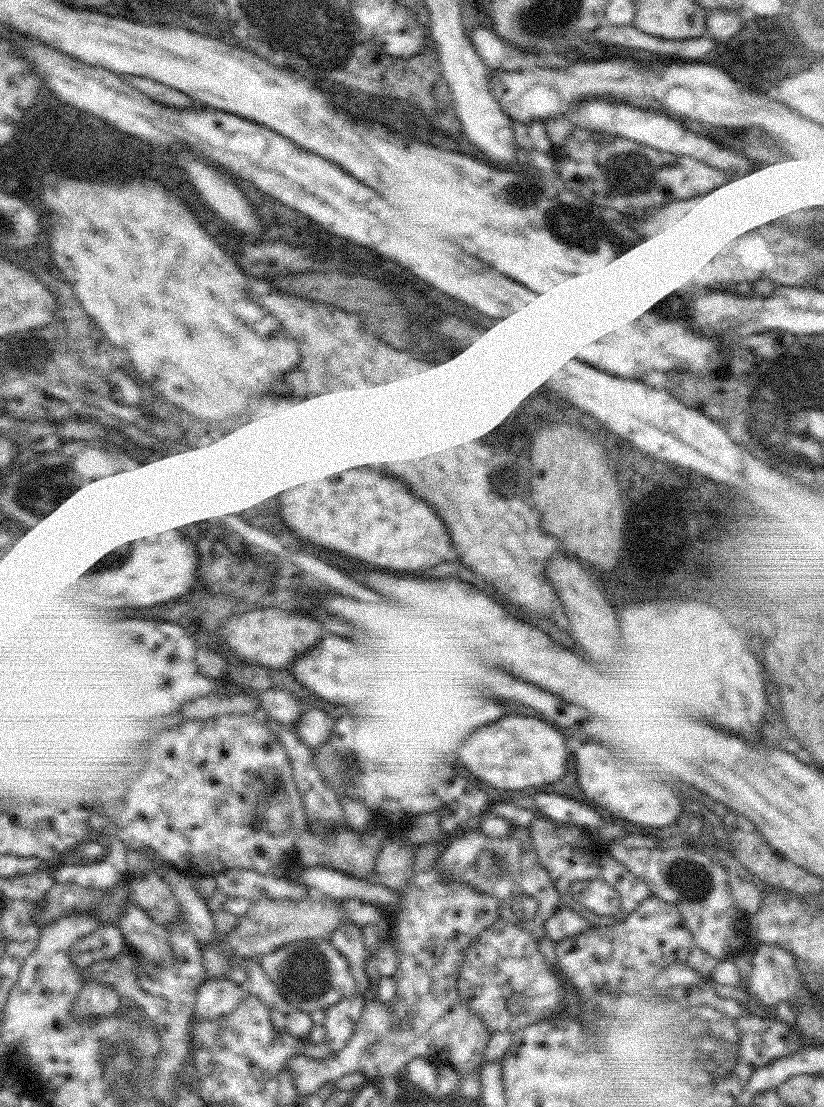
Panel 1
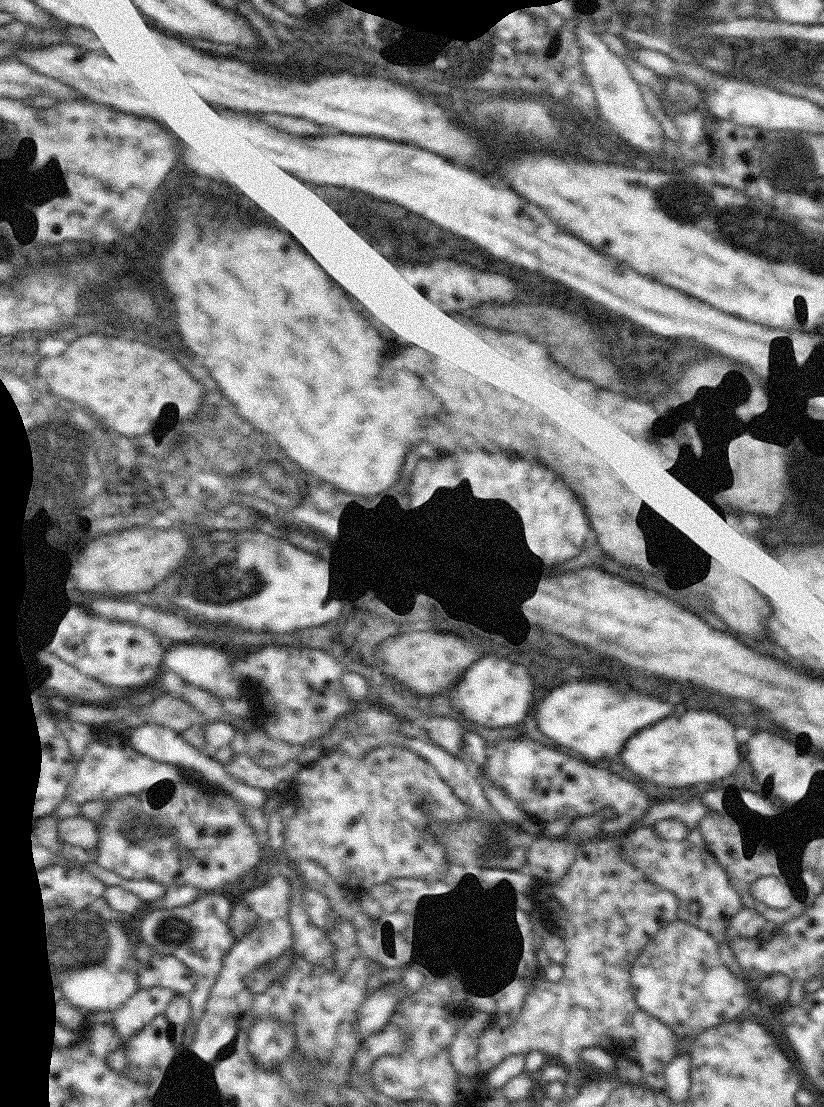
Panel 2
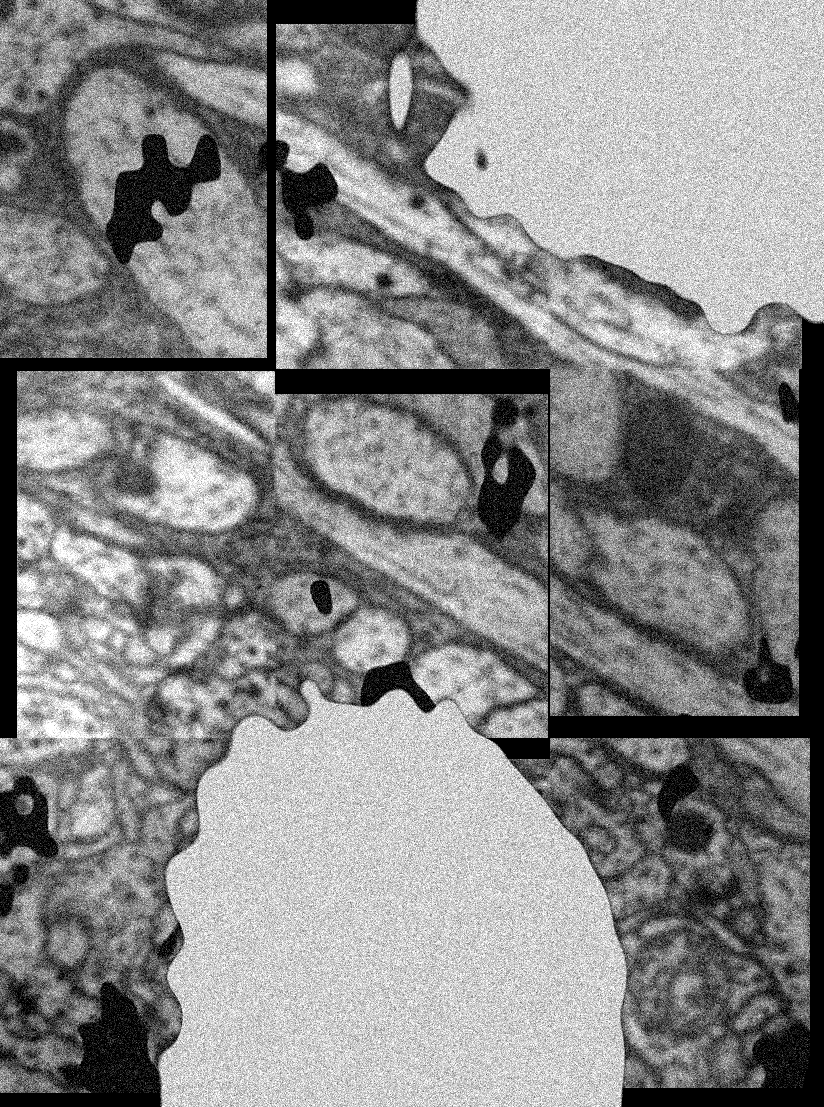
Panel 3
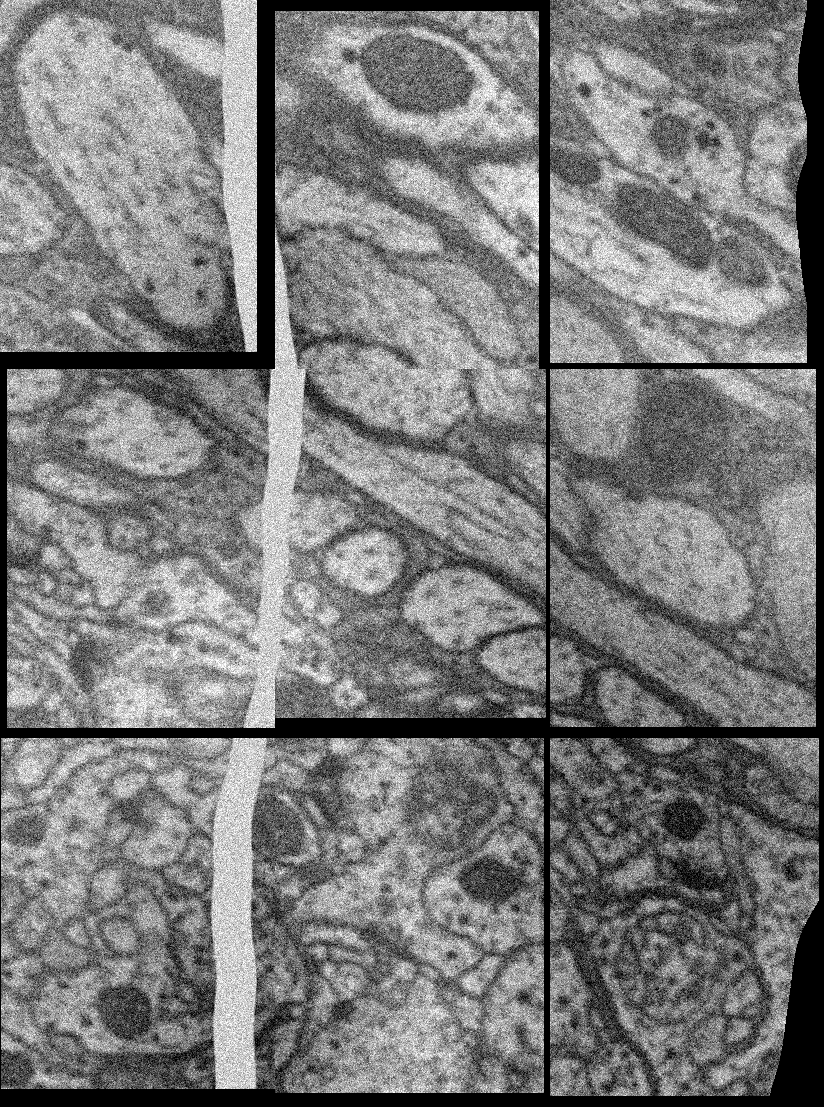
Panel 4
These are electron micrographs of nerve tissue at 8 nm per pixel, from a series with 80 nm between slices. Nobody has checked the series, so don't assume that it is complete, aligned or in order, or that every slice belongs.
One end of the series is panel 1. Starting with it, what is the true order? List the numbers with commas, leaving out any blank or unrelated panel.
1, 2, 3, 4

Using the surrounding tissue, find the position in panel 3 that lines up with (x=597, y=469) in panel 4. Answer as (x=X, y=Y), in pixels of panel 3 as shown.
(x=582, y=485)

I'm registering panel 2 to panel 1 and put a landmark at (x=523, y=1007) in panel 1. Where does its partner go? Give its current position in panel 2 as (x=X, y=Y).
(x=701, y=1009)

